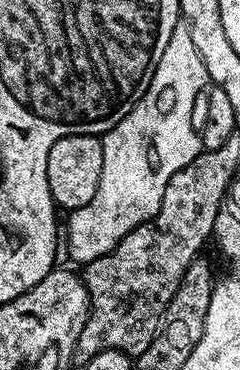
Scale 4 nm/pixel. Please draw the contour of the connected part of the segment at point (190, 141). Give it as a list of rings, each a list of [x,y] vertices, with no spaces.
[[[181,21],[173,29],[173,37],[169,37],[169,45],[165,45],[165,53],[161,53],[153,81],[149,81],[149,89],[145,89],[141,101],[137,101],[137,105],[133,105],[133,109],[129,109],[129,113],[117,121],[114,129],[102,136],[103,168],[93,201],[70,212],[68,219],[71,220],[65,223],[65,251],[67,247],[68,253],[79,265],[92,263],[97,257],[108,255],[134,227],[154,217],[161,209],[165,185],[169,185],[173,173],[185,169],[185,165],[199,156],[199,135],[193,129],[193,101],[197,101],[197,93],[201,93],[208,81],[205,61],[201,61],[201,53],[197,53],[193,37],[189,37],[189,25]]]

